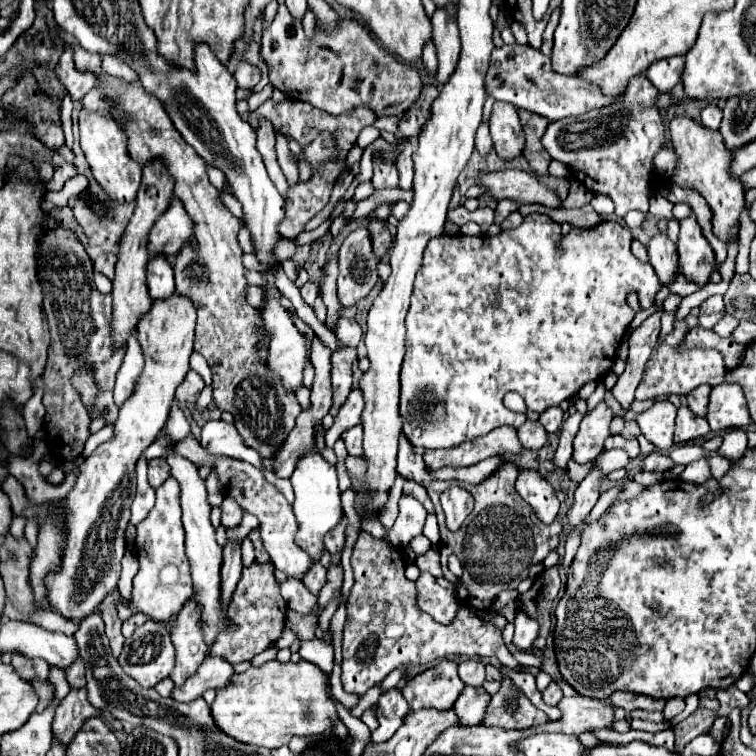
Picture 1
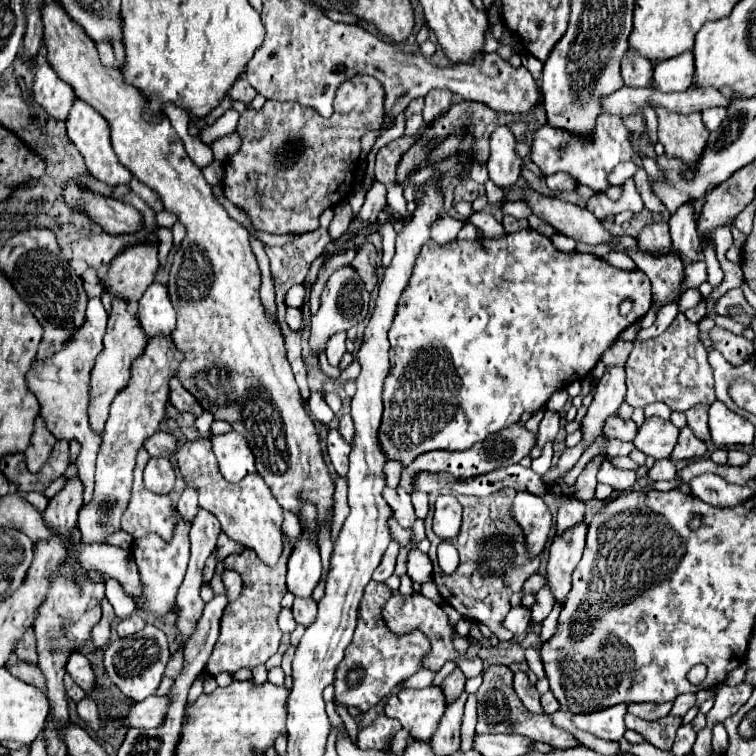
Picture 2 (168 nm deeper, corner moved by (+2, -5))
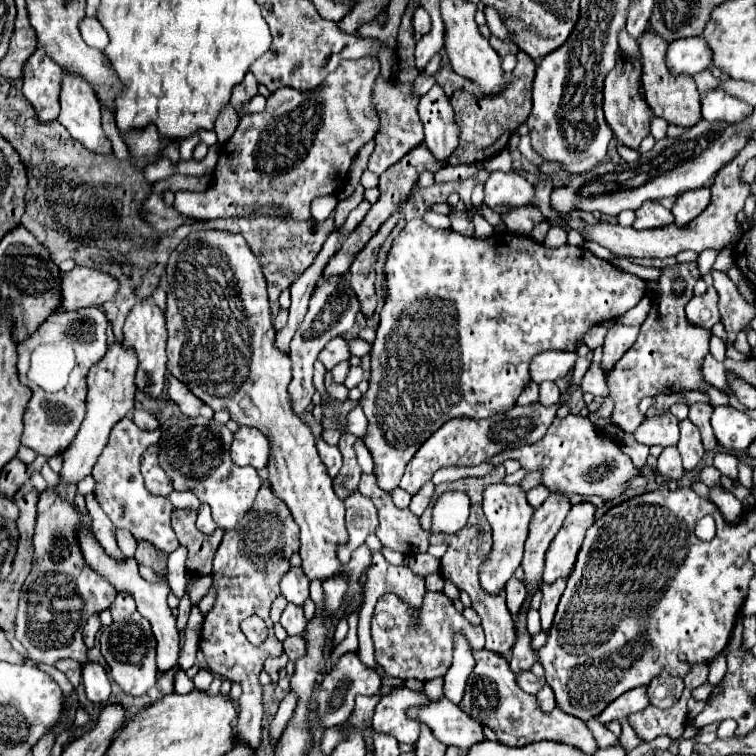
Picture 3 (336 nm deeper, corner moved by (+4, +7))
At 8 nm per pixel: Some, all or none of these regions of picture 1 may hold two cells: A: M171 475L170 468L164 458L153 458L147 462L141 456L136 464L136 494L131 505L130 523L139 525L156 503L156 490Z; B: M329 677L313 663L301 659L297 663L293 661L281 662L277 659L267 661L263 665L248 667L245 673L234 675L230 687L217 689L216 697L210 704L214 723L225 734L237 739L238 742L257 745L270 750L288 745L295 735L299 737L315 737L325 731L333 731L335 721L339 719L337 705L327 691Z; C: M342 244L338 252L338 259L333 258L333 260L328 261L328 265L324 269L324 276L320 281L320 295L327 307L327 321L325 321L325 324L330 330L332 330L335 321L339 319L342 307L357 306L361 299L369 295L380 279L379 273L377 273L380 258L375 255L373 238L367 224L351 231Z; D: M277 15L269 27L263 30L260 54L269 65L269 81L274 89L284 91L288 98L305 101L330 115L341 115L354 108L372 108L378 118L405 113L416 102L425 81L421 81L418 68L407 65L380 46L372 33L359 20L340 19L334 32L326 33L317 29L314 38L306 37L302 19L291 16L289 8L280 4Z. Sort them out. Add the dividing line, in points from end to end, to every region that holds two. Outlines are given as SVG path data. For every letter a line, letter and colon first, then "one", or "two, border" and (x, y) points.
A: two, border (148, 462), (147, 479), (156, 489)
B: one
C: two, border (337, 259), (336, 294), (342, 306)
D: one

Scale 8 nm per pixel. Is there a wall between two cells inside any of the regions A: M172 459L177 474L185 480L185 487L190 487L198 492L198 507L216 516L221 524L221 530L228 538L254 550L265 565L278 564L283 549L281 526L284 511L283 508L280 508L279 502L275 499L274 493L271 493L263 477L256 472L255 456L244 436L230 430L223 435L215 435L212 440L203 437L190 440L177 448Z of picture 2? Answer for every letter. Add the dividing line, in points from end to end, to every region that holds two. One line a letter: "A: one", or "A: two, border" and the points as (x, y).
A: two, border (212, 440), (212, 452), (220, 473), (228, 481), (238, 481), (244, 475), (255, 471)

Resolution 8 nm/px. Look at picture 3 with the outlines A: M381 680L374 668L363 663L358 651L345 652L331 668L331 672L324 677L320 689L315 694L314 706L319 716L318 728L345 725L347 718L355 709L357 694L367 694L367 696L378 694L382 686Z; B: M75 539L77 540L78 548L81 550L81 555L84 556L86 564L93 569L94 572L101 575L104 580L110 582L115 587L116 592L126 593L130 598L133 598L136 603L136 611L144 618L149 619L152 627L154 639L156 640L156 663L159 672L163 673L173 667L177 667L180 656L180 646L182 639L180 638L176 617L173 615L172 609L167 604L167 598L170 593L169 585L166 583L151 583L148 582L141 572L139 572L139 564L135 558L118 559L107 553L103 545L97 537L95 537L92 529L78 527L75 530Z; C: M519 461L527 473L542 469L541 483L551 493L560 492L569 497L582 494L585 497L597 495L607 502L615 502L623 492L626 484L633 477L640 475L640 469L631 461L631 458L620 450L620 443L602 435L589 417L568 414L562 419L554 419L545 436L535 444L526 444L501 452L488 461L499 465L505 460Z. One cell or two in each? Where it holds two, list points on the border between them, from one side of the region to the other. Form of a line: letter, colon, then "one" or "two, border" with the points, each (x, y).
A: one
B: one
C: one

